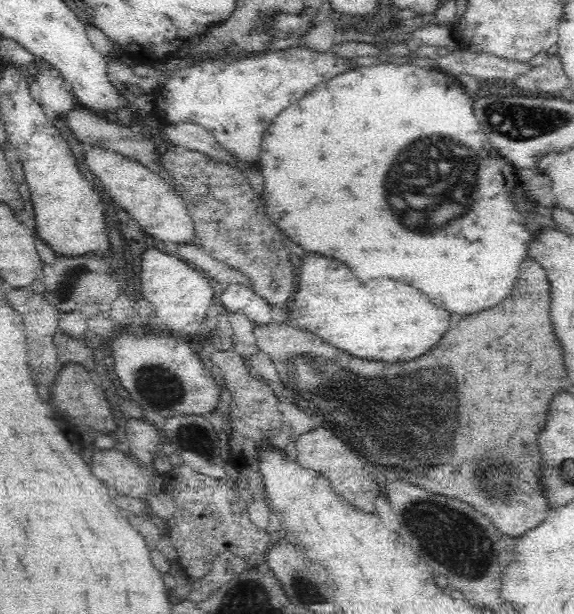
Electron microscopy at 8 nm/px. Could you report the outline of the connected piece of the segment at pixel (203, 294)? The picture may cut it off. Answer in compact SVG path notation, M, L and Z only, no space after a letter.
M158 248L144 250L141 272L143 297L154 306L147 329L173 333L182 339L187 334L200 333L206 312L214 300L209 278L202 276L200 270L192 268L185 260L170 256Z

